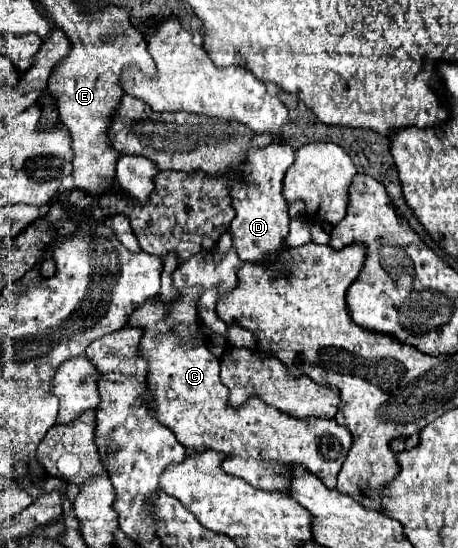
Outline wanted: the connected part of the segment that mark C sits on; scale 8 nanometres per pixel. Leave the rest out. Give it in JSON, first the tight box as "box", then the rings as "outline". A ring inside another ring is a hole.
{"box":[130,287,352,493],"outline":[[[200,287],[182,289],[182,299],[172,305],[162,305],[152,297],[132,313],[130,325],[144,329],[140,351],[148,359],[148,399],[156,419],[170,427],[190,451],[224,451],[228,455],[224,471],[242,477],[252,487],[288,493],[290,471],[302,465],[334,489],[338,471],[352,447],[350,431],[334,419],[294,419],[258,397],[250,397],[240,409],[228,407],[228,389],[220,381],[218,359],[208,351],[196,321],[196,301],[202,291]]]}

